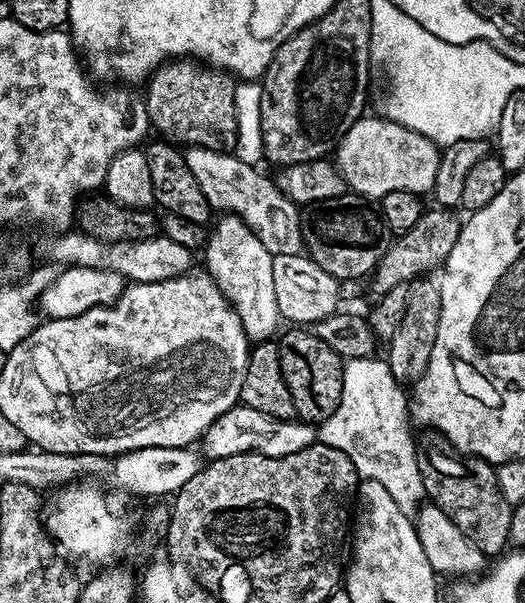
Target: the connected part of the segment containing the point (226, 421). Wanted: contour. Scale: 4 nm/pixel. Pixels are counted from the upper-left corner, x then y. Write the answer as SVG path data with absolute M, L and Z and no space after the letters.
M240 403L225 411L225 415L221 415L208 427L205 434L206 441L205 453L211 459L238 453L260 453L270 457L280 457L293 455L293 451L301 451L316 444L317 429L314 424L298 419L282 421L273 419L269 415L261 415L261 411L253 411L253 407Z

